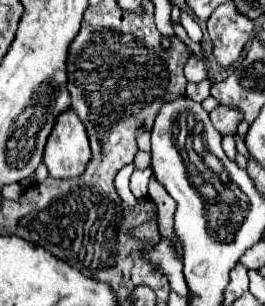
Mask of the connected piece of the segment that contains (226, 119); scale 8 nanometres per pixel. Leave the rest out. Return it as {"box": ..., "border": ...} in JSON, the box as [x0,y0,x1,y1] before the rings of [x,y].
{"box":[210,105,243,135],"border":[[[219,105],[217,109],[211,111],[210,119],[213,121],[213,125],[221,131],[221,135],[227,135],[227,133],[233,135],[233,133],[237,131],[237,125],[239,125],[239,121],[243,119],[243,115],[241,115],[237,109]]]}

